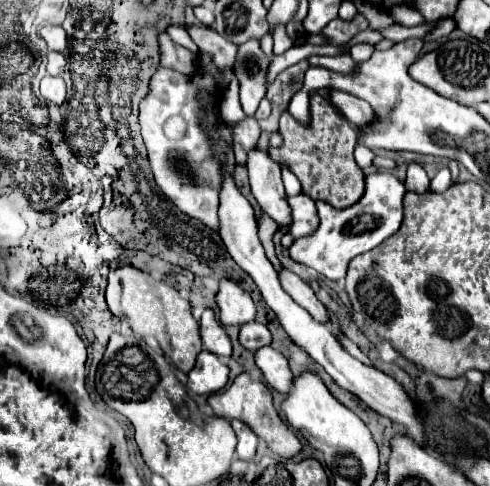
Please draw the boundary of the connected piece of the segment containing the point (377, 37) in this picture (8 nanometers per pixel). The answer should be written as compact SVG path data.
M366 29L359 34L357 34L353 39L349 41L347 46L351 47L358 43L369 43L373 46L378 44L383 37L376 31L372 31L371 29Z

